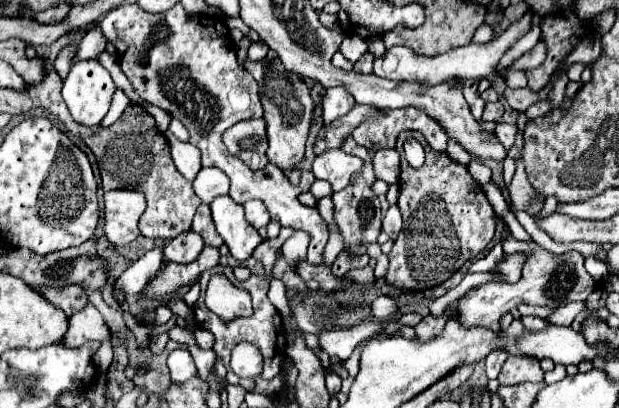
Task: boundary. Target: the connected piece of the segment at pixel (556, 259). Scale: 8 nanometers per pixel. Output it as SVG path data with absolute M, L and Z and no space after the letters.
M508 237L508 241L504 243L504 251L528 253L528 261L524 261L524 273L522 273L520 281L518 283L492 281L492 283L478 285L476 289L470 289L458 301L456 319L460 325L468 325L468 327L484 325L488 329L498 329L502 315L506 315L518 303L558 307L558 305L564 305L570 301L584 301L596 289L596 281L584 269L584 257L578 251L568 251L564 255L552 255L538 243L522 243L522 241L516 241L514 237Z

